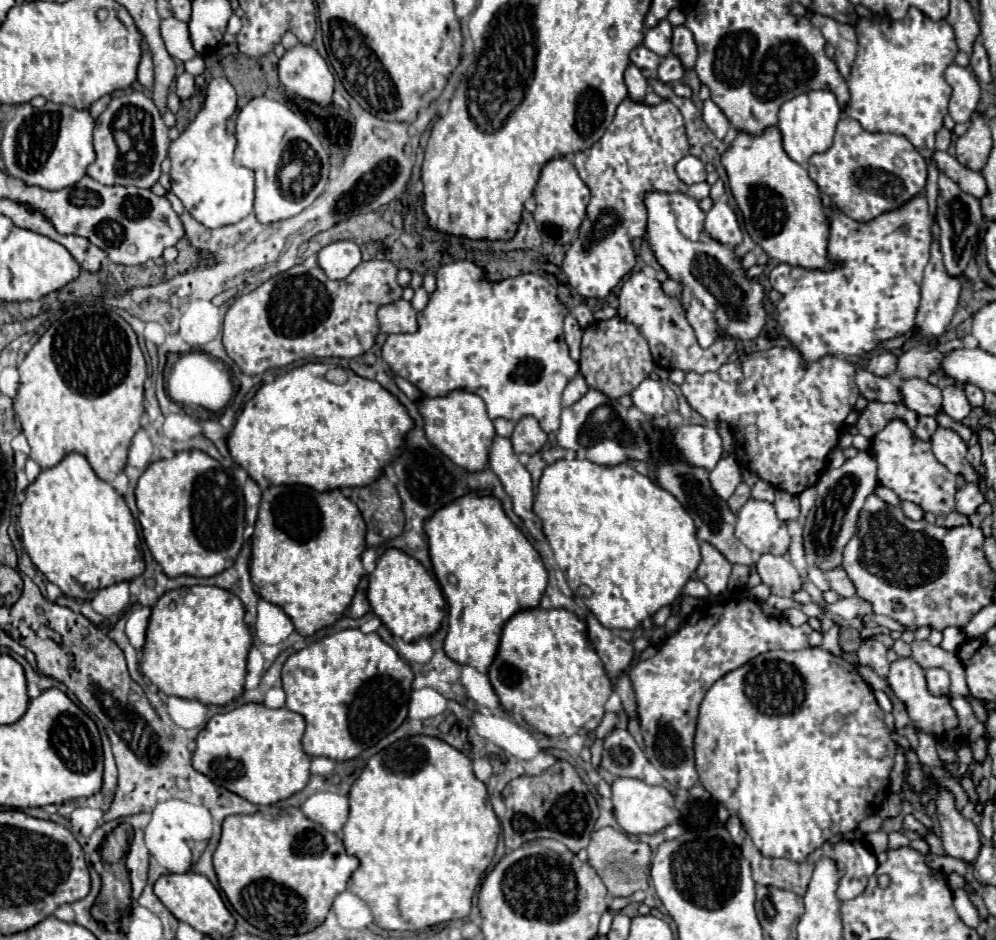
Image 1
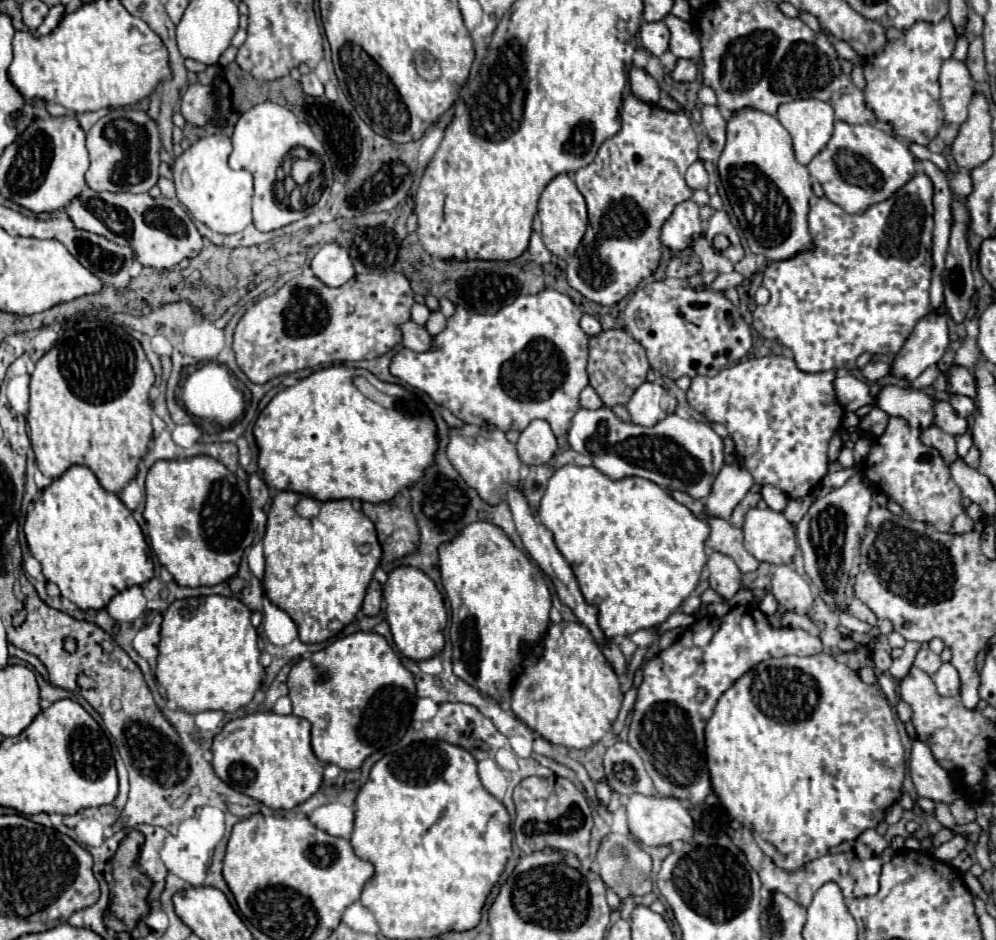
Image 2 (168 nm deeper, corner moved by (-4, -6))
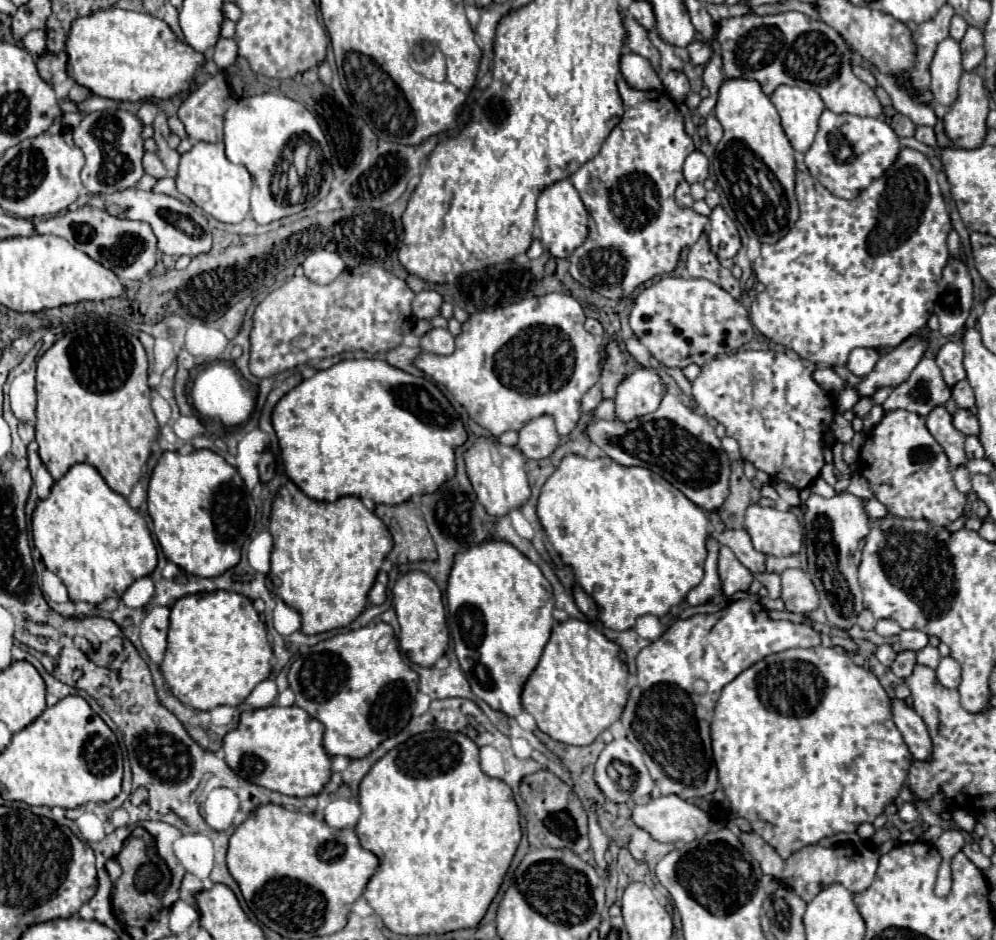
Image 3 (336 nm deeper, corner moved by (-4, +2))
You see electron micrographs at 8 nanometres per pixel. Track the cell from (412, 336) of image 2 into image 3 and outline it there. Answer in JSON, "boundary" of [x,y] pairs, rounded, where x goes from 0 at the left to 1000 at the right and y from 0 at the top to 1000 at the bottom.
{"boundary":[[[436,349],[422,362],[422,370],[432,377],[454,377],[456,374],[456,357],[446,349]]]}

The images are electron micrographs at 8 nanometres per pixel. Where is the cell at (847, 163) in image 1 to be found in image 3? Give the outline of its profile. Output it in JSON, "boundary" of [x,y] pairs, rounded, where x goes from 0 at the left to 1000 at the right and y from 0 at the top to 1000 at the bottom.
{"boundary":[[[827,117],[821,130],[819,147],[807,164],[807,174],[811,183],[837,209],[853,213],[859,211],[876,191],[888,185],[888,181],[900,170],[902,160],[904,149],[888,128]]]}

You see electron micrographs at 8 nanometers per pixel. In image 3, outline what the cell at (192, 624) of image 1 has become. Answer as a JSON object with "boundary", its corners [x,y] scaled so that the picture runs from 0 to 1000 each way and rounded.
{"boundary":[[[201,630],[181,636],[171,651],[171,672],[165,704],[161,709],[173,738],[187,751],[197,755],[213,755],[217,751],[239,751],[255,734],[257,728],[271,719],[273,687],[267,679],[267,666],[253,645],[253,638],[239,630]]]}

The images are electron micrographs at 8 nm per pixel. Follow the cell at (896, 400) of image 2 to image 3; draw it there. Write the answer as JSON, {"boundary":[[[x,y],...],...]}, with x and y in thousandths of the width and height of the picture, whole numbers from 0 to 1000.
{"boundary":[[[948,432],[938,434],[932,443],[930,443],[930,453],[934,457],[934,462],[942,468],[942,472],[948,477],[956,498],[960,496],[970,496],[970,483],[968,483],[968,462],[964,457],[958,455],[956,451],[956,443],[952,440],[952,436]]]}

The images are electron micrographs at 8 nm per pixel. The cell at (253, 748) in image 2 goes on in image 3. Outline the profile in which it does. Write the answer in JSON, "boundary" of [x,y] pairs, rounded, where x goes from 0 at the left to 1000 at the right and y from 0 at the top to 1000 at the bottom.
{"boundary":[[[269,751],[243,757],[237,777],[225,783],[225,809],[245,830],[287,847],[317,847],[331,830],[331,804],[323,794],[325,772],[299,751]]]}

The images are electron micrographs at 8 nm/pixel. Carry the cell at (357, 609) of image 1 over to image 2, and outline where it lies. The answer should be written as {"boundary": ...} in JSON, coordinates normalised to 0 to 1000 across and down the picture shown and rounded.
{"boundary":[[[373,617],[367,628],[363,651],[367,655],[378,655],[378,653],[382,653],[382,649],[384,649],[384,623],[382,623],[382,619]]]}

